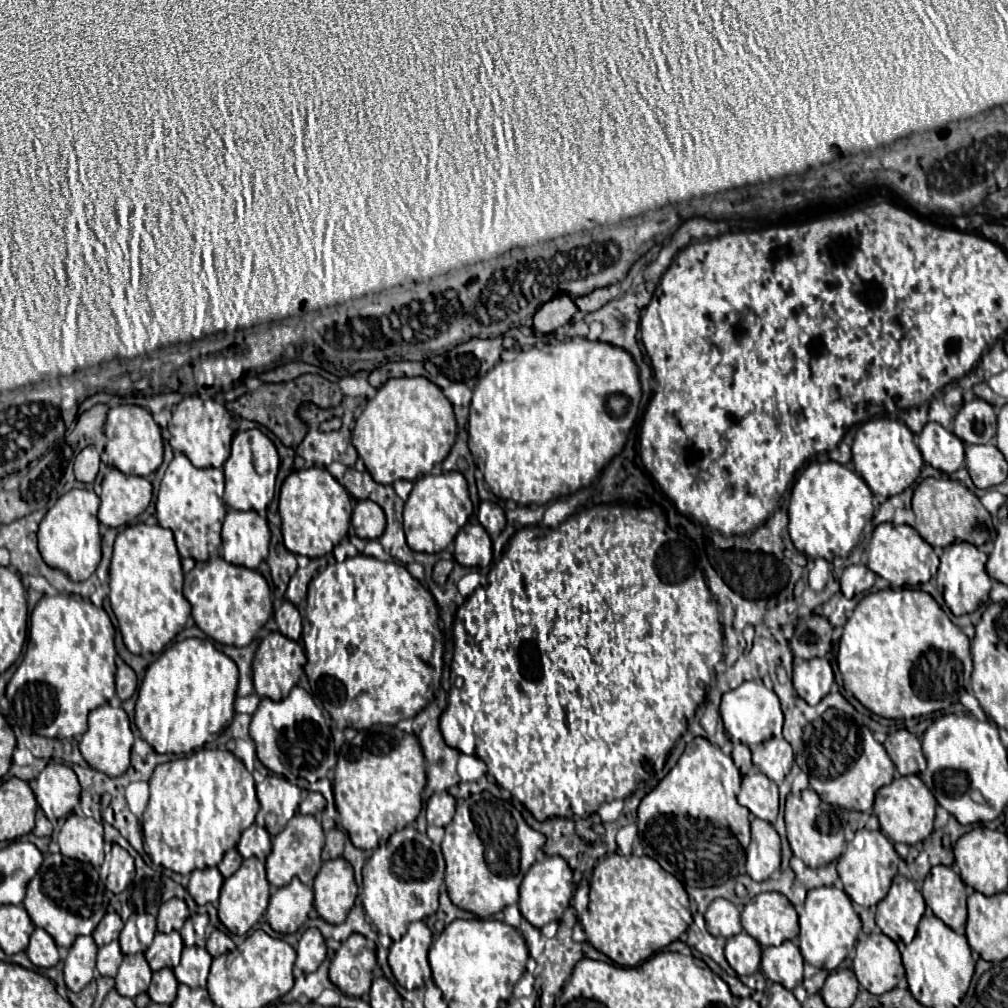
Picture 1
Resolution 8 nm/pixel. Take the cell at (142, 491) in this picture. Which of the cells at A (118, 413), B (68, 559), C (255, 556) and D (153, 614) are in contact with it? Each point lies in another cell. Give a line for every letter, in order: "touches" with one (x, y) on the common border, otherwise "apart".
A: touches (129, 474)
B: touches (98, 508)
C: apart
D: touches (128, 524)

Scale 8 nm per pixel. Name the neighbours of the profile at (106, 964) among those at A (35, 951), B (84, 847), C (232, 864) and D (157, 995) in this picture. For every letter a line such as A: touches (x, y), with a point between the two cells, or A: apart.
A: apart
B: apart
C: apart
D: apart

